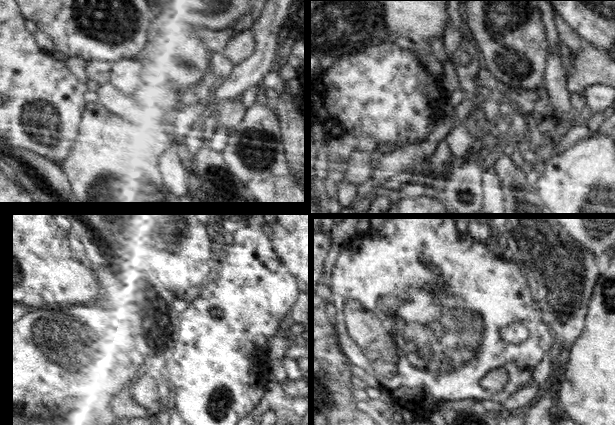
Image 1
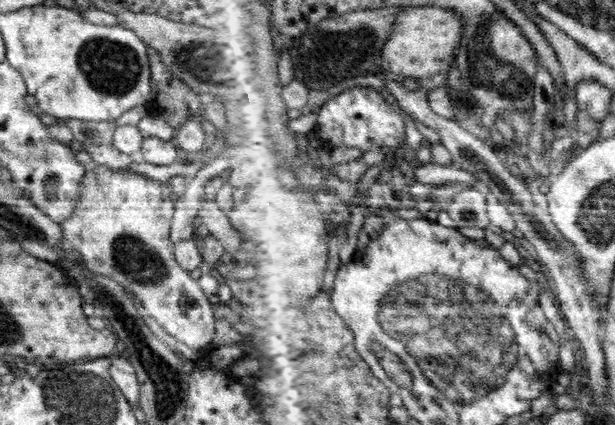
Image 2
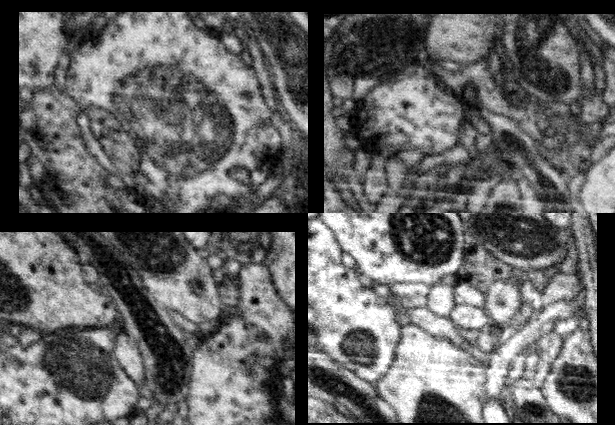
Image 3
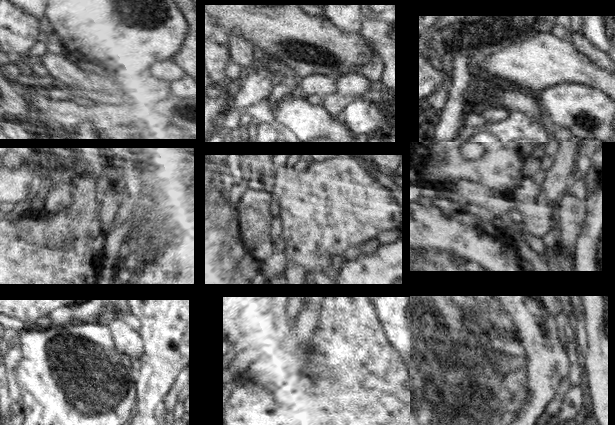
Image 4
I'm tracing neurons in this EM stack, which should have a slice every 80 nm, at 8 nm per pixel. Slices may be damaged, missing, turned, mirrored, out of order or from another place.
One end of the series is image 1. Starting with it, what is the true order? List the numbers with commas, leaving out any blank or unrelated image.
1, 3, 2, 4

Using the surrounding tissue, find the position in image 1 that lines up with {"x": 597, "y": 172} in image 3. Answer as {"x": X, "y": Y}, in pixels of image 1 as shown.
{"x": 558, "y": 164}

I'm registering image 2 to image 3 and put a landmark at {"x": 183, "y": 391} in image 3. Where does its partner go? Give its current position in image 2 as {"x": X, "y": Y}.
{"x": 180, "y": 417}

